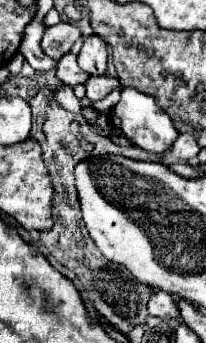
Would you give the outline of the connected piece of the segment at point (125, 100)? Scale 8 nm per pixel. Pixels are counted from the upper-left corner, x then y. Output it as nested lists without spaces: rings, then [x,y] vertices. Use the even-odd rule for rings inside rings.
[[[125,87],[121,91],[121,101],[113,107],[111,111],[111,121],[113,121],[113,127],[117,127],[119,131],[123,131],[133,145],[145,149],[145,151],[151,151],[151,153],[165,153],[171,143],[175,141],[175,137],[179,135],[175,125],[171,123],[171,117],[157,107],[155,99],[151,99],[149,95],[143,95],[131,87]]]

